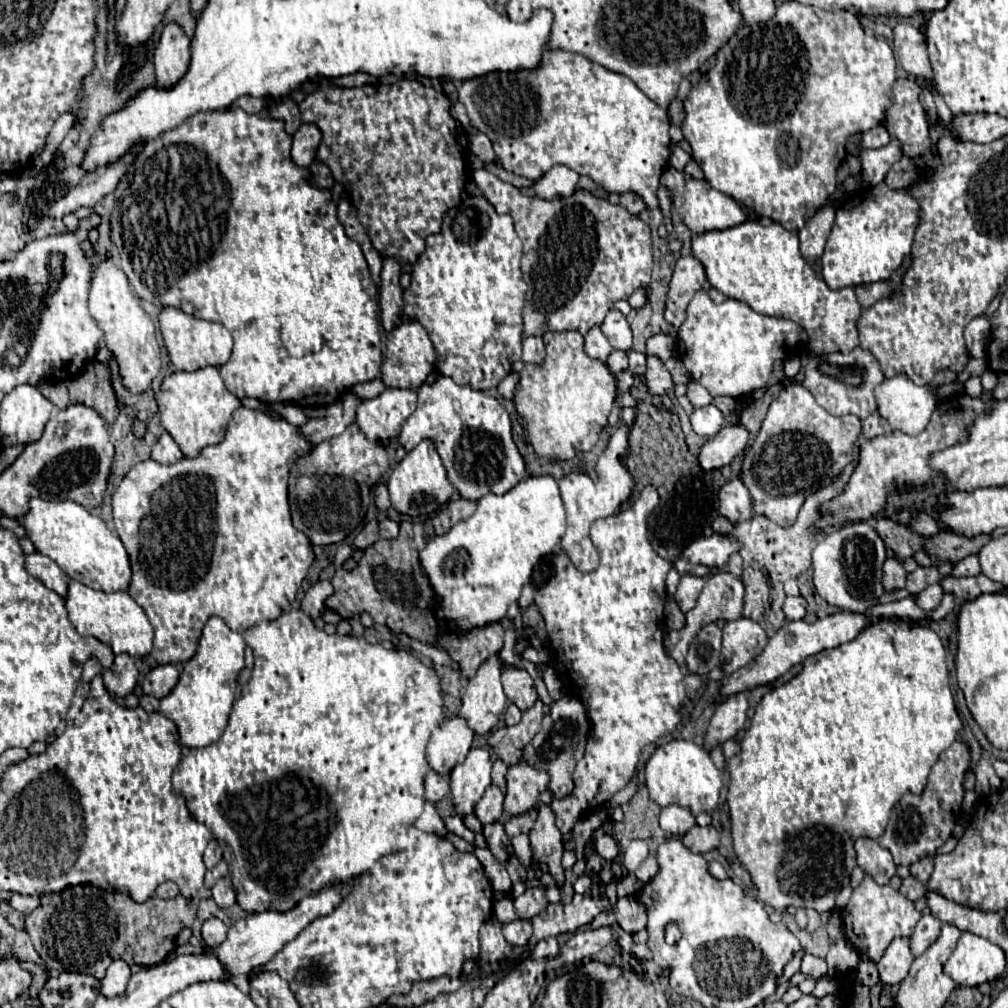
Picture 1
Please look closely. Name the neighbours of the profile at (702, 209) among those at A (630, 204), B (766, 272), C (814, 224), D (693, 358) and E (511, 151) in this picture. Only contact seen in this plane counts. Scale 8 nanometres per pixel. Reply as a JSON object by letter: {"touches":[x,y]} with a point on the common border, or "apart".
{"A":"apart","B":{"touches":[721,229]},"C":"apart","D":"apart","E":{"touches":[661,175]}}

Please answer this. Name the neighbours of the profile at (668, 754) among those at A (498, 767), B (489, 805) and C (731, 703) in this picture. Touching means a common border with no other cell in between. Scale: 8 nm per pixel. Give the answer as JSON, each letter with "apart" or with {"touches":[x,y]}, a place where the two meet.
{"A":"apart","B":"apart","C":{"touches":[704,748]}}

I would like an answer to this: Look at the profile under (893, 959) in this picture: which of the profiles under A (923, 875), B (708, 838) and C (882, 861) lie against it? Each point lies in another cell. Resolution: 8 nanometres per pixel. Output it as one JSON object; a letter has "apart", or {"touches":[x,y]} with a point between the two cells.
{"A":"apart","B":"apart","C":"apart"}

